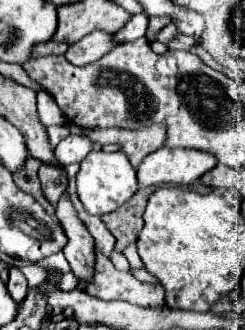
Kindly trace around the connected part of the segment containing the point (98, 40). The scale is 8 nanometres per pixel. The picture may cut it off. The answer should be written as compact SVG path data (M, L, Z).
M93 31L93 33L85 35L83 39L71 43L65 53L65 59L71 61L71 65L83 67L83 65L97 61L99 57L109 53L113 47L115 47L115 43L111 41L111 33Z

